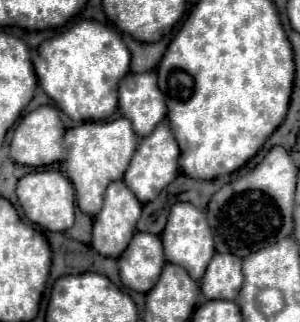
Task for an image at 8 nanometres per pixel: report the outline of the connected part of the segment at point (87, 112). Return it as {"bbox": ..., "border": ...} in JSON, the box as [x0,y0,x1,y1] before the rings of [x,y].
{"bbox":[34,19,130,121],"border":[[[82,19],[38,47],[34,69],[44,93],[70,119],[104,121],[118,107],[116,87],[130,71],[130,51],[122,41],[120,31],[92,19]]]}

